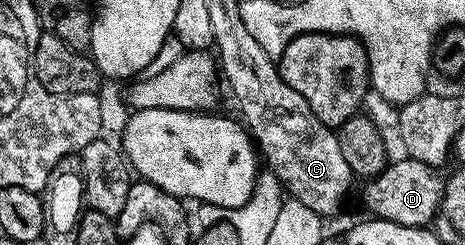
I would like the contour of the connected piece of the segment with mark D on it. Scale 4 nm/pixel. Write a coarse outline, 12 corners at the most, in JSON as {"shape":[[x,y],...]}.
{"shape":[[411,157],[363,184],[369,216],[428,227],[445,180]]}

